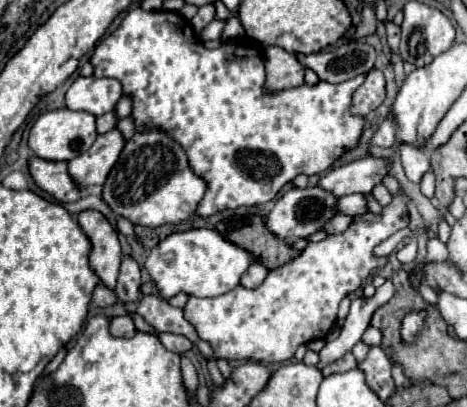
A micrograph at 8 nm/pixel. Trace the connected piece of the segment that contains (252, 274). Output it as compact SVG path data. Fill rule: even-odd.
M257 260L255 262L251 262L251 266L249 266L249 270L241 276L241 286L245 286L245 288L257 288L263 280L265 280L265 276L267 276L267 268L263 268Z

